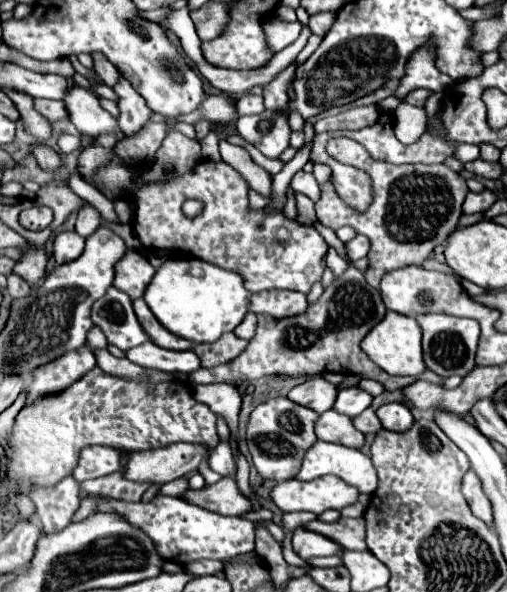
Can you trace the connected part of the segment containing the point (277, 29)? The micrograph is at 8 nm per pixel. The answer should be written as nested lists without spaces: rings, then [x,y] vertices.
[[[268,18],[264,22],[264,32],[266,32],[266,38],[268,38],[268,46],[278,52],[282,48],[286,48],[288,44],[292,44],[298,34],[302,30],[302,24],[296,20],[296,22],[282,22],[278,18]]]

